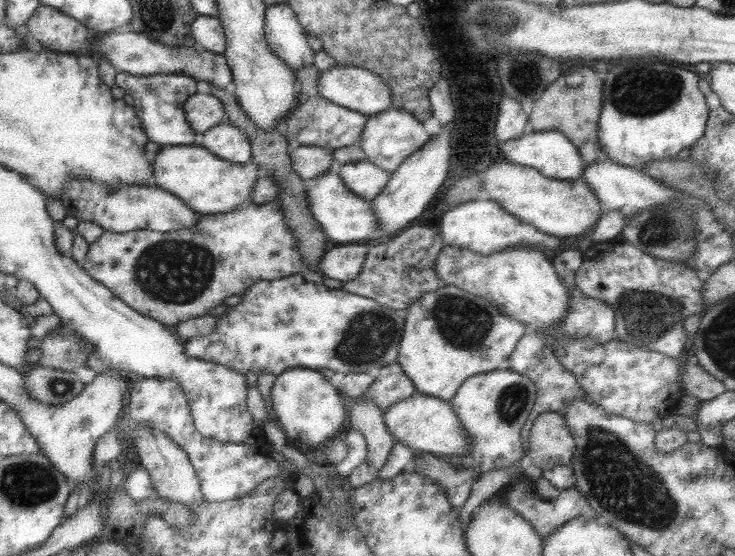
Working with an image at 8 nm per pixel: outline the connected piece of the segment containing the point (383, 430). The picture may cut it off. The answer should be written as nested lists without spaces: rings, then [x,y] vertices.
[[[370,399],[350,402],[350,414],[347,416],[347,428],[360,432],[368,444],[366,461],[352,471],[343,483],[348,489],[355,490],[378,478],[395,439],[385,425],[384,411]]]

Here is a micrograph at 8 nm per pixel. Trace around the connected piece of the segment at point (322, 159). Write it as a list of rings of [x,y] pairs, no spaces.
[[[299,146],[289,153],[291,169],[303,181],[333,168],[333,151],[321,146]]]

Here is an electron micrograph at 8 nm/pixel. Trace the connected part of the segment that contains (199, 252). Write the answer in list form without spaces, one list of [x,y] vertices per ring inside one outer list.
[[[275,200],[263,205],[240,205],[227,213],[198,215],[199,221],[194,226],[165,233],[148,229],[122,234],[104,231],[100,239],[88,247],[81,265],[122,302],[169,327],[205,315],[210,309],[224,304],[225,298],[240,296],[255,282],[286,278],[305,270],[296,236],[284,222],[283,211]]]

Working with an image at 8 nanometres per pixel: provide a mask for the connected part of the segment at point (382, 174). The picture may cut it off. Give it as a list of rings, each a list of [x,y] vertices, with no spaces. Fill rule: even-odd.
[[[366,160],[342,165],[338,171],[344,184],[356,196],[368,201],[384,190],[391,177],[391,173]]]

